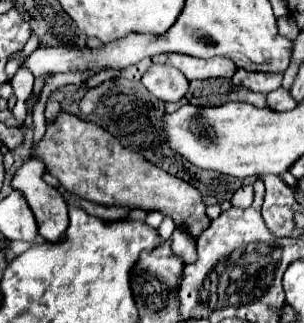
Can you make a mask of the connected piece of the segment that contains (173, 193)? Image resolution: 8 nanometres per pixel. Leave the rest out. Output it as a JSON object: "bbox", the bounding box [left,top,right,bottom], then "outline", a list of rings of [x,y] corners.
{"bbox":[30,111,208,239],"outline":[[[60,111],[54,121],[46,123],[46,133],[40,143],[32,145],[30,155],[46,165],[46,171],[54,175],[62,187],[86,201],[98,205],[124,205],[140,209],[162,209],[166,215],[176,219],[176,225],[188,227],[188,233],[196,239],[206,227],[208,217],[204,211],[202,195],[196,187],[186,181],[168,175],[156,165],[148,163],[142,155],[122,147],[102,127],[82,121],[72,113]]]}

